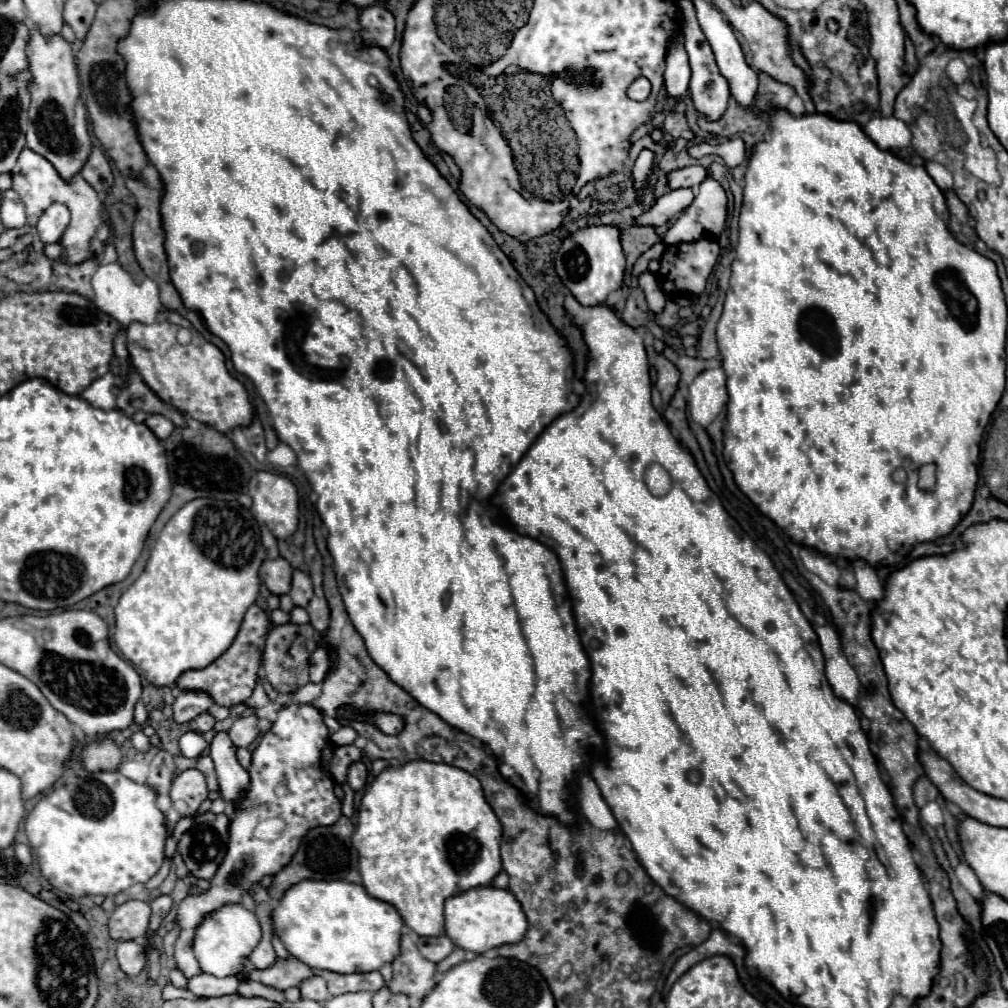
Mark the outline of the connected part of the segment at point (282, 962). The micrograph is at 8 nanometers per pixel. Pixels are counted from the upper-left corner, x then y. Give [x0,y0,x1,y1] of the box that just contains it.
[246,955,314,991]

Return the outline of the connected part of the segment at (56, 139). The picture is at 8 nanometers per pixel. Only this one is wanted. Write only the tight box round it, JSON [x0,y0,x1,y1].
[26,23,92,179]

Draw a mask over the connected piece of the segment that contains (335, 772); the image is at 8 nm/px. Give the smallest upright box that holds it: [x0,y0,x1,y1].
[330,745,362,783]

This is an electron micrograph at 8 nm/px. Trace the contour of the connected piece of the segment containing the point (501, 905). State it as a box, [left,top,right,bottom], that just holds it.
[444,885,528,953]

